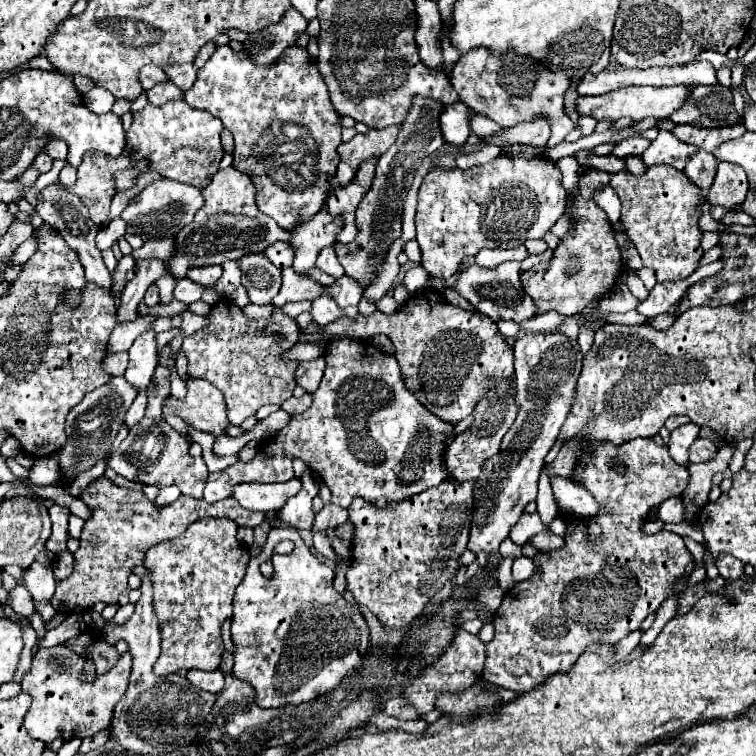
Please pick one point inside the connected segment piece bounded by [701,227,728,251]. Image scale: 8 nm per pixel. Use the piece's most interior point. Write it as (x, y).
(710, 239)

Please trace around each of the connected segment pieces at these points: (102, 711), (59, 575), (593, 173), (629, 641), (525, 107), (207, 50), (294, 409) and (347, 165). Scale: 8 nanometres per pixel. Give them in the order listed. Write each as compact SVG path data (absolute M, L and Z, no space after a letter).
M58 645L36 651L30 671L26 671L20 681L22 691L32 697L32 707L24 715L26 731L30 733L30 737L42 743L52 743L58 737L64 741L72 741L76 737L86 739L96 735L98 731L108 727L116 703L126 691L130 669L132 655L122 653L108 673L96 675L96 681L92 683L84 683L80 679L80 671L84 671L84 659L72 653L72 649L68 649L66 645Z
M67 549L58 555L57 561L53 564L53 572L56 581L66 579L72 573L74 559L71 552Z
M586 169L578 175L578 189L566 199L566 215L570 215L570 233L562 237L562 243L554 249L554 255L546 263L538 263L528 269L520 281L524 291L534 299L538 313L550 309L562 315L574 315L586 309L592 301L610 293L622 275L624 263L620 247L610 231L610 221L594 201L594 193L610 183L610 173L598 169Z
M634 631L632 635L626 635L616 647L614 647L614 651L616 651L616 659L624 659L638 643L640 643L640 637L642 637L642 631Z
M478 47L476 51L468 51L468 55L462 55L458 59L458 63L452 69L450 83L460 95L462 103L466 103L480 115L494 119L502 127L514 127L520 121L532 121L534 117L544 115L552 125L552 135L548 139L548 147L544 149L562 143L564 137L576 127L576 123L572 123L564 113L564 93L572 83L570 77L564 73L552 73L548 67L544 67L544 63L536 63L536 59L528 59L528 55L516 55L516 51L508 51L508 55L500 55L500 59L496 59L492 51L484 51L484 47Z
M212 41L212 43L206 43L202 49L200 49L200 53L198 53L198 57L196 57L196 61L194 61L194 65L196 67L204 67L204 63L212 57L212 51L216 51L216 43Z
M306 393L306 395L302 395L302 397L292 397L292 399L284 401L284 403L282 403L282 409L288 411L290 415L296 415L296 413L306 411L306 409L310 407L310 403L312 403L312 397Z
M388 127L388 129L370 129L366 135L356 133L352 141L342 143L338 147L340 153L340 163L336 169L336 175L332 177L330 191L336 189L336 185L350 183L364 159L380 157L392 143L396 141L396 135L400 133L400 127Z

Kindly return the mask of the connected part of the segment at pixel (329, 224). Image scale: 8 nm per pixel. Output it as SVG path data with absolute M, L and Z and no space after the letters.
M320 207L312 219L298 223L296 229L290 231L290 247L294 251L294 265L292 269L300 275L304 275L308 269L314 267L318 253L332 245L336 241L336 235L340 235L342 219L328 213L328 207Z

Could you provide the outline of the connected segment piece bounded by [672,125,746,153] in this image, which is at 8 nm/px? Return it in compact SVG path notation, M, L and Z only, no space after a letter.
M676 125L672 133L690 145L696 145L702 151L714 151L720 147L720 143L726 143L730 139L736 139L746 133L742 125L732 125L732 127L718 127L718 129L704 129L704 127L692 127L692 125Z

